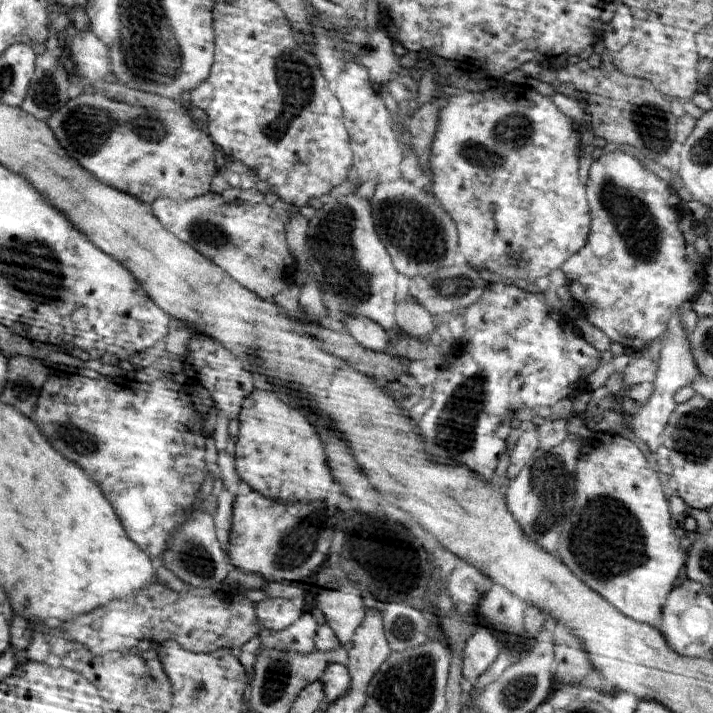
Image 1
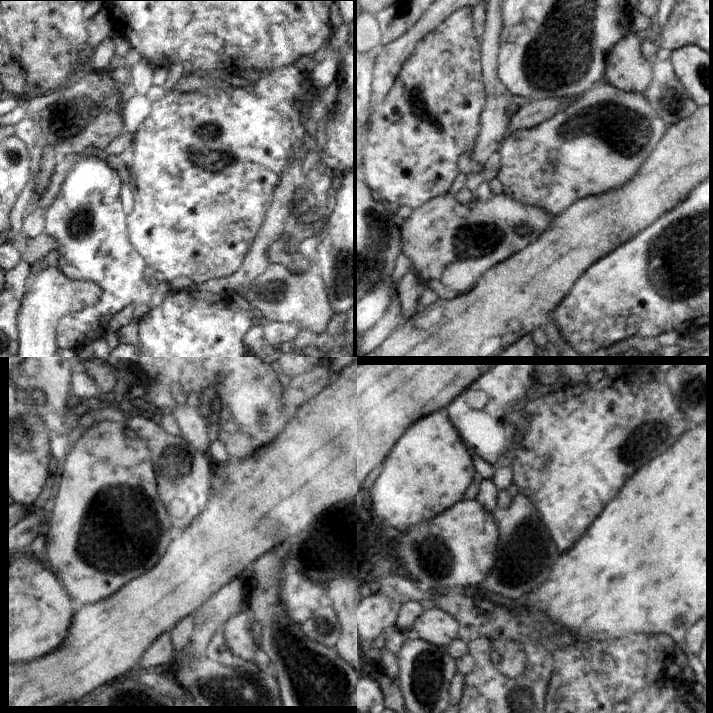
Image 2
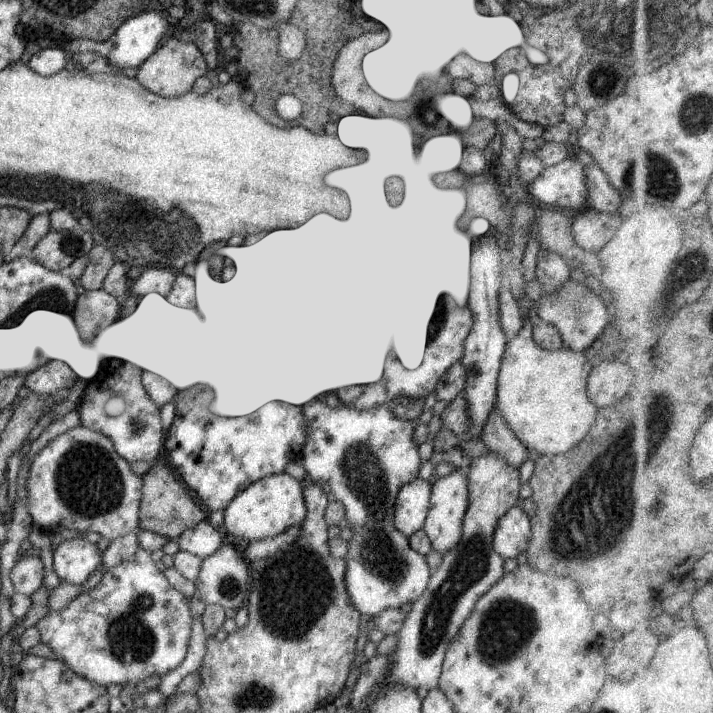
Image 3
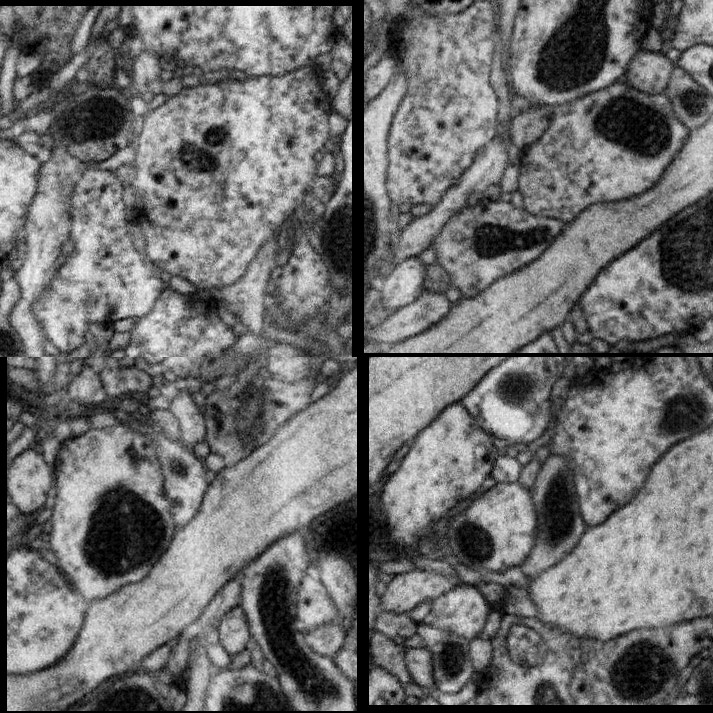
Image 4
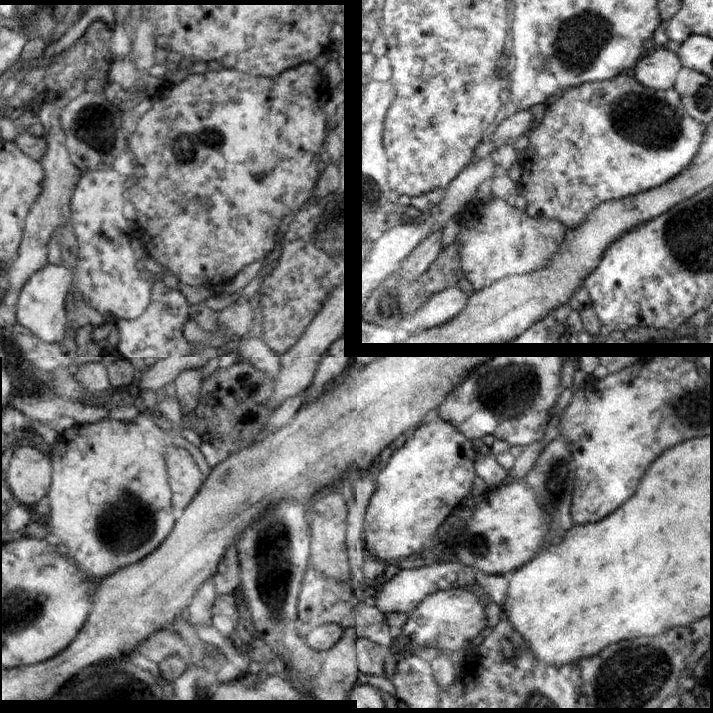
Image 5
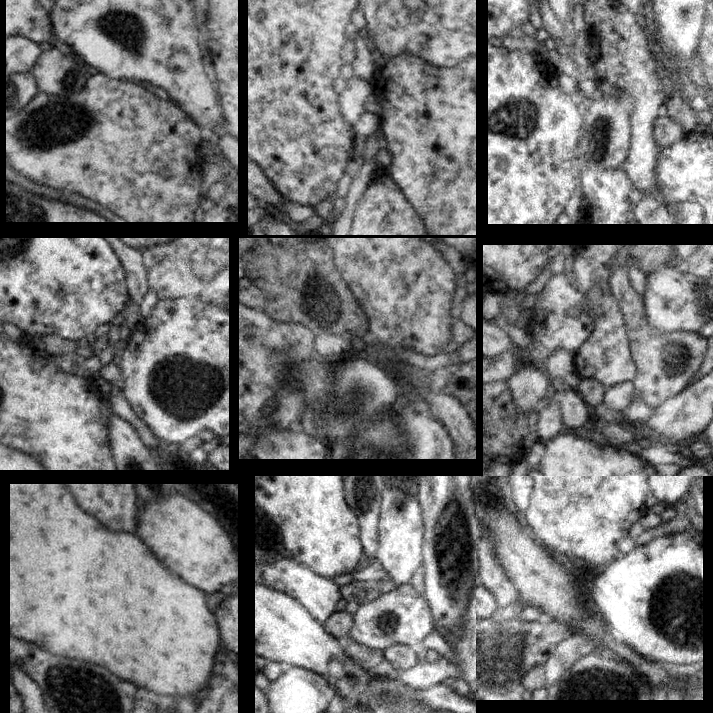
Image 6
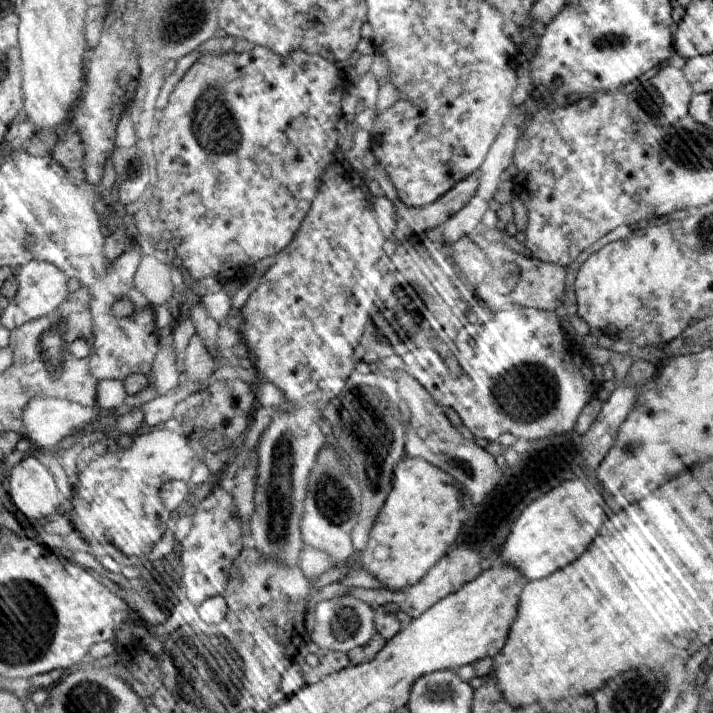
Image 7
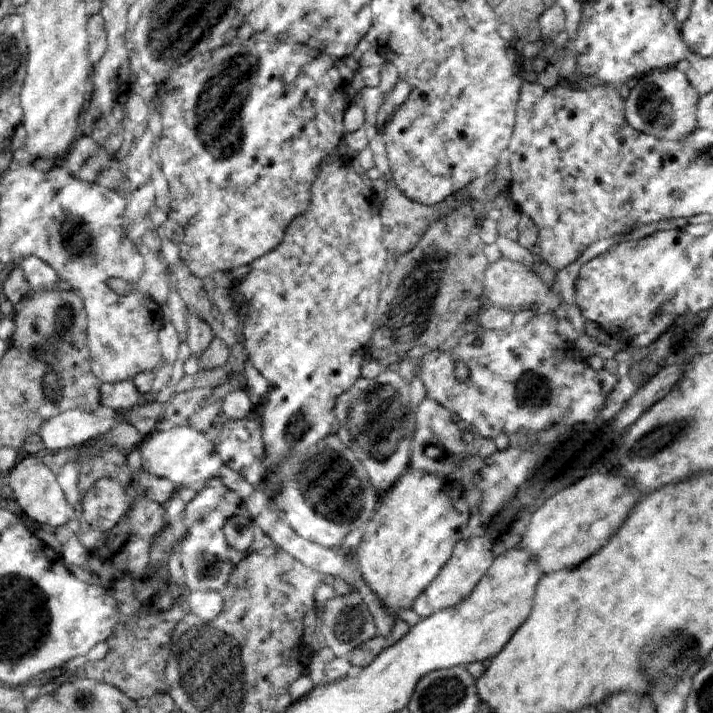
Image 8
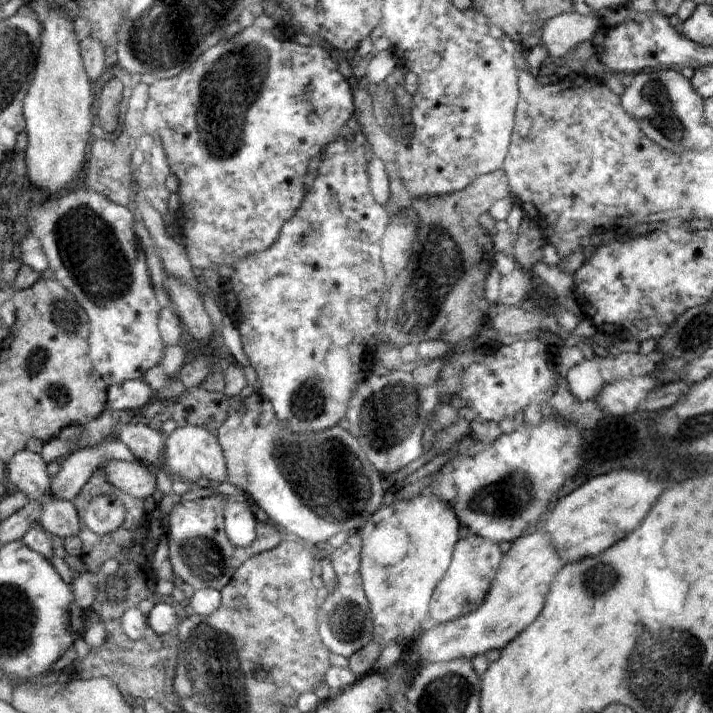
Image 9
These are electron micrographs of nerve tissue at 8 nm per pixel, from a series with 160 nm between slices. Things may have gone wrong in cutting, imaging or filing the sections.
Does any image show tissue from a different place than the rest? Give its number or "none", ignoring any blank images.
3

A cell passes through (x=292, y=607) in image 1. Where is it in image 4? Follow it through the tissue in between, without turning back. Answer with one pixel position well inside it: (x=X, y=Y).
(x=462, y=611)

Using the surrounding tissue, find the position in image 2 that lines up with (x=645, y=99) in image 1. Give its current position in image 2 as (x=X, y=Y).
(x=63, y=100)

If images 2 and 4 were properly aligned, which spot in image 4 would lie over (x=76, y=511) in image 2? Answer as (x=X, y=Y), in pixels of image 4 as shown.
(x=74, y=516)

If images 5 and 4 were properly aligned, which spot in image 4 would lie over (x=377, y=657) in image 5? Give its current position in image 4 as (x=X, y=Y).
(x=392, y=654)

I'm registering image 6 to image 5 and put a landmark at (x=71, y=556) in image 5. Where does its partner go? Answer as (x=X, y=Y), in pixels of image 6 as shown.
(x=631, y=555)

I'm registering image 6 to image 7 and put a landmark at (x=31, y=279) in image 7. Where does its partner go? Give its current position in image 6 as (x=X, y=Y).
(x=688, y=286)

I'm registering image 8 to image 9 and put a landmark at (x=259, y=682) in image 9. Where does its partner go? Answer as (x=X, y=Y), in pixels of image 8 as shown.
(x=259, y=682)

